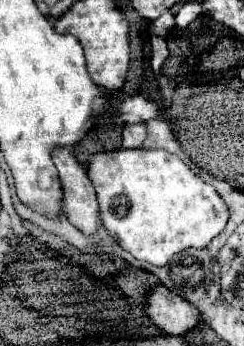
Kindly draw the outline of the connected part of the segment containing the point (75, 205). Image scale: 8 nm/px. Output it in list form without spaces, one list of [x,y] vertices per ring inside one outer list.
[[[68,148],[54,150],[54,164],[64,186],[66,218],[86,236],[94,236],[102,228],[98,216],[98,200],[86,170],[70,154]]]

